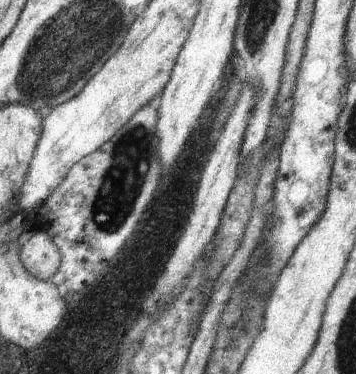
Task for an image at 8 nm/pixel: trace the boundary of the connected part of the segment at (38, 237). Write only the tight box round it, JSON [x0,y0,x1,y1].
[20,231,63,282]

